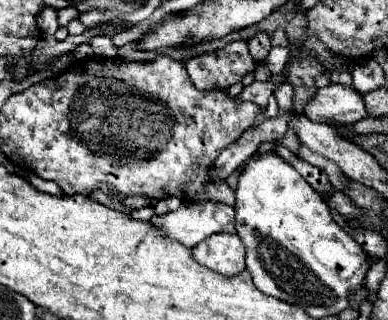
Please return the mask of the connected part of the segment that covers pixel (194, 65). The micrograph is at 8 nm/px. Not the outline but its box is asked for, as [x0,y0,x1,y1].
[184,42,256,88]

